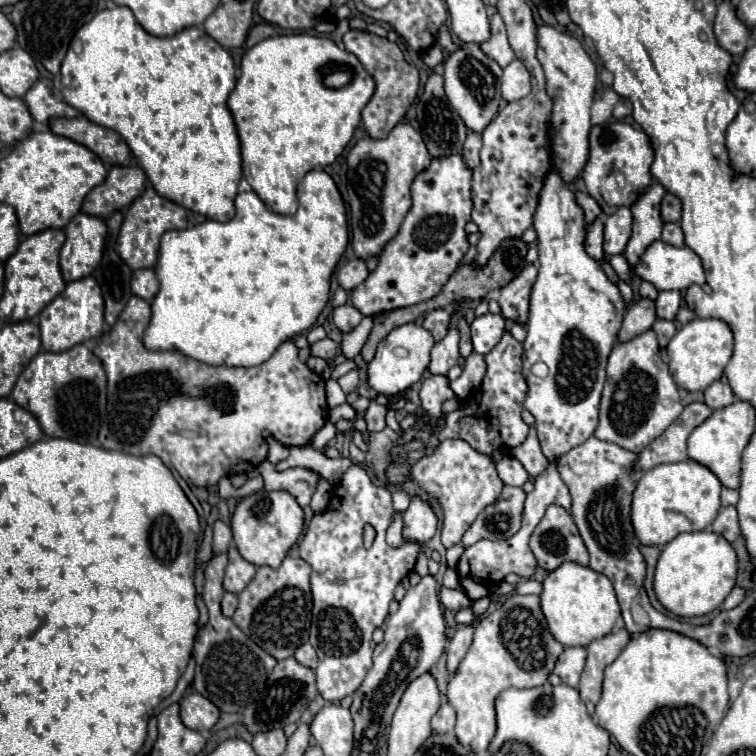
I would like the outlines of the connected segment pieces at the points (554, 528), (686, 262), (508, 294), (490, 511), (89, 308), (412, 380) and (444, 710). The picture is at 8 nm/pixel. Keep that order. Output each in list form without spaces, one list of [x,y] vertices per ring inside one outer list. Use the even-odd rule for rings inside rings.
[[[550,506],[546,516],[536,526],[530,548],[540,568],[552,572],[564,562],[576,562],[588,566],[588,550],[580,538],[580,532],[572,516],[560,508]]]
[[[662,240],[652,242],[634,266],[638,278],[656,286],[656,290],[686,290],[692,284],[706,286],[702,260],[688,248],[676,248]]]
[[[526,266],[518,278],[514,278],[510,284],[500,288],[498,304],[502,308],[502,316],[506,320],[514,320],[522,326],[526,326],[528,320],[528,304],[530,304],[530,292],[536,280],[536,266]]]
[[[504,486],[498,502],[486,506],[474,524],[466,530],[462,546],[468,548],[480,538],[484,540],[504,540],[514,536],[520,530],[522,508],[524,508],[524,490],[514,486]]]
[[[88,276],[88,278],[66,284],[66,290],[60,296],[56,296],[40,312],[38,326],[40,326],[40,336],[42,336],[42,348],[48,352],[64,352],[76,344],[102,336],[104,300],[102,300],[102,290],[100,290],[98,282],[92,276]],[[76,288],[80,288],[80,292]],[[76,296],[80,296],[80,298],[76,298]]]
[[[404,324],[400,328],[394,328],[380,344],[376,350],[374,360],[368,364],[368,384],[384,394],[384,396],[394,396],[404,390],[408,390],[412,384],[416,384],[422,374],[426,372],[430,364],[430,350],[434,346],[432,334],[416,324]]]
[[[444,702],[436,712],[436,716],[432,718],[432,732],[452,732],[454,724],[456,724],[456,712],[448,702]]]

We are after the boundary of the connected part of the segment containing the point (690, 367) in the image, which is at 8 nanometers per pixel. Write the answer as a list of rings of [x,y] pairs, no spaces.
[[[694,318],[688,324],[684,324],[680,332],[676,332],[666,350],[670,356],[668,364],[674,382],[690,392],[706,390],[712,382],[716,382],[722,376],[724,366],[732,356],[732,330],[726,322],[716,318]]]

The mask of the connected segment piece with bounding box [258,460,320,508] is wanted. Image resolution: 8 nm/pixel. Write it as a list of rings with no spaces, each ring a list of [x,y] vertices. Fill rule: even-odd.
[[[264,460],[258,466],[258,470],[264,478],[266,490],[288,490],[290,494],[296,496],[296,500],[302,508],[310,504],[312,492],[316,492],[316,484],[320,482],[318,472],[308,470],[308,468],[300,468],[300,466],[298,468],[288,468],[284,472],[276,472],[274,464]]]

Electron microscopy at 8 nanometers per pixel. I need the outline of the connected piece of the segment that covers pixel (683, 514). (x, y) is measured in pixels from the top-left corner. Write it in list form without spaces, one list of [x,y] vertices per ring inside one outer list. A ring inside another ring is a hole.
[[[684,460],[676,464],[660,464],[646,470],[636,482],[632,494],[630,520],[636,538],[644,546],[664,546],[682,532],[698,532],[710,528],[720,510],[720,480],[702,464]]]

